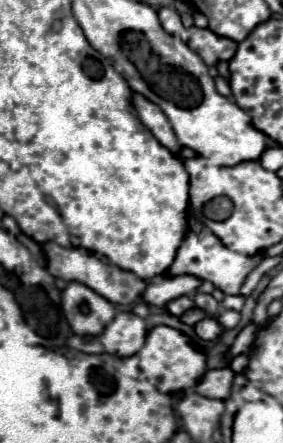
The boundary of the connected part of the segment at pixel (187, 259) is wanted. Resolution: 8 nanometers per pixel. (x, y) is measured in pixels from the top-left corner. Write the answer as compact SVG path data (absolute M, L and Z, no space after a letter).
M188 208L188 225L189 229L184 236L184 242L180 244L180 248L176 250L176 258L172 262L172 266L168 268L166 276L196 276L198 280L210 280L216 288L220 288L224 294L238 294L240 292L240 286L244 284L246 276L262 262L264 254L252 254L252 256L246 256L246 254L236 254L234 250L228 250L220 238L216 238L210 230L201 223L194 223L190 218L191 209Z

